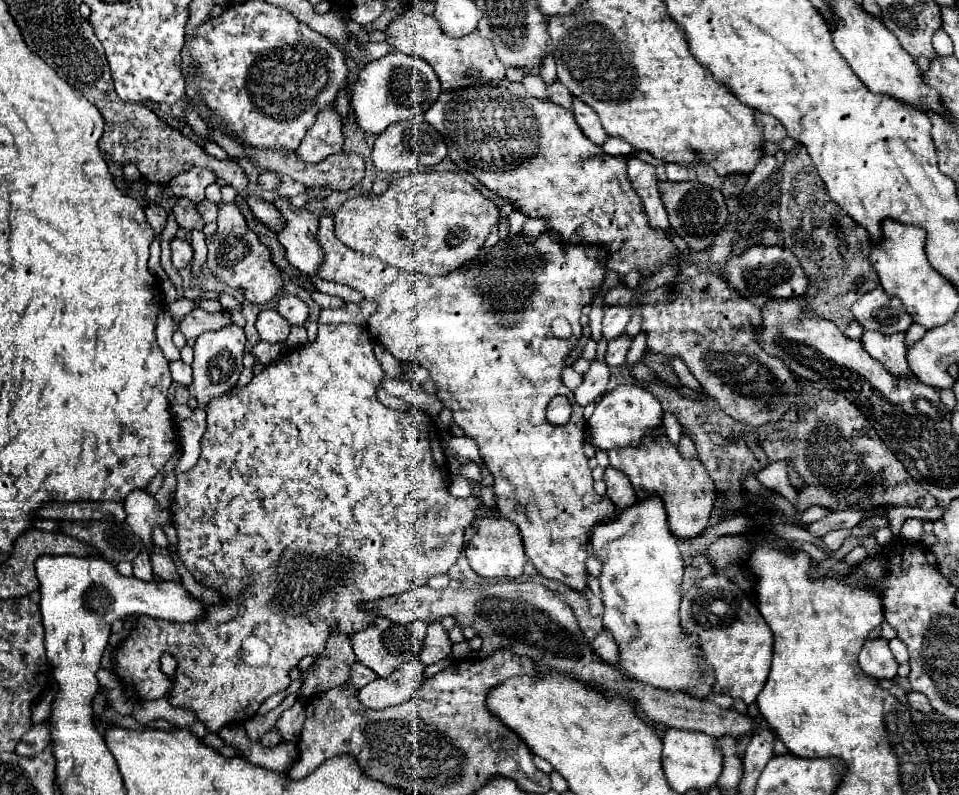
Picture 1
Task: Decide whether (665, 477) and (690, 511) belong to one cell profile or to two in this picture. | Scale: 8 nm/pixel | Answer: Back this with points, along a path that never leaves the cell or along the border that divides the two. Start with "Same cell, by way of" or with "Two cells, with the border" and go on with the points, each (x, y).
Same cell, by way of (680, 494)

